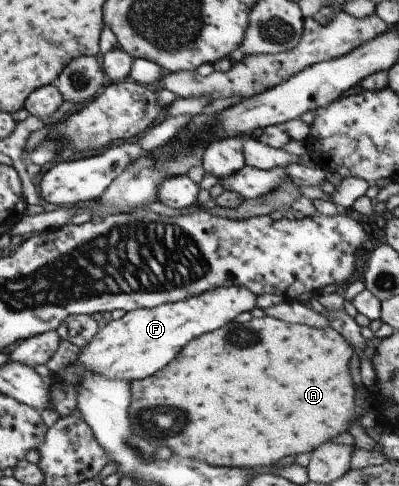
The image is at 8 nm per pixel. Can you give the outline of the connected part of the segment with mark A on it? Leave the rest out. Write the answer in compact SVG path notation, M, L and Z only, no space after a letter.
M264 317L264 318L255 318L251 322L245 322L249 326L243 326L243 328L249 328L249 346L243 342L241 346L233 346L233 324L226 324L221 328L213 332L205 333L199 338L193 339L180 353L177 359L175 359L171 364L168 364L165 368L162 368L154 374L153 376L148 376L147 378L136 380L131 383L131 406L129 408L129 416L131 416L131 424L133 424L133 432L137 432L139 436L143 436L145 440L149 440L151 444L154 444L156 447L167 446L173 454L181 456L181 458L193 458L193 460L201 460L201 462L206 462L211 466L216 467L239 467L239 468L260 468L267 467L277 464L279 460L287 458L287 456L297 456L297 454L307 454L307 452L312 452L316 448L321 447L323 444L328 443L329 440L335 440L337 436L341 436L343 432L347 432L355 422L357 422L357 386L353 382L353 374L351 374L351 360L355 356L355 348L343 338L343 334L339 334L337 330L333 327L331 328L313 328L312 326L307 326L306 324L291 324L290 322L285 322L284 320L275 318L275 317Z

